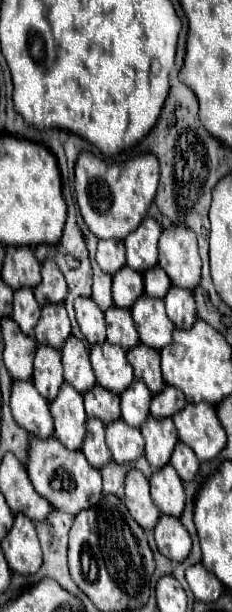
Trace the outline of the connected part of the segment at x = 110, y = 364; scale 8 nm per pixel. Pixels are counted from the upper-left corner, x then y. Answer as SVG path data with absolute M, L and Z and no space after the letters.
M107 341L103 345L95 345L91 349L91 365L97 375L97 383L107 391L121 393L135 381L133 367L119 345L111 345Z

